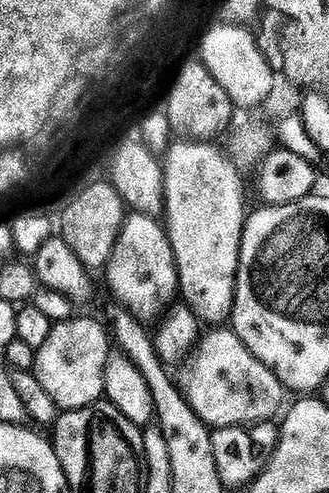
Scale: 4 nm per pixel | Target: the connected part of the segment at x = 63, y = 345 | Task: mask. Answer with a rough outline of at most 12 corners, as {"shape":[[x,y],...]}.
{"shape":[[54,324],[35,372],[58,410],[105,397],[110,330]]}

